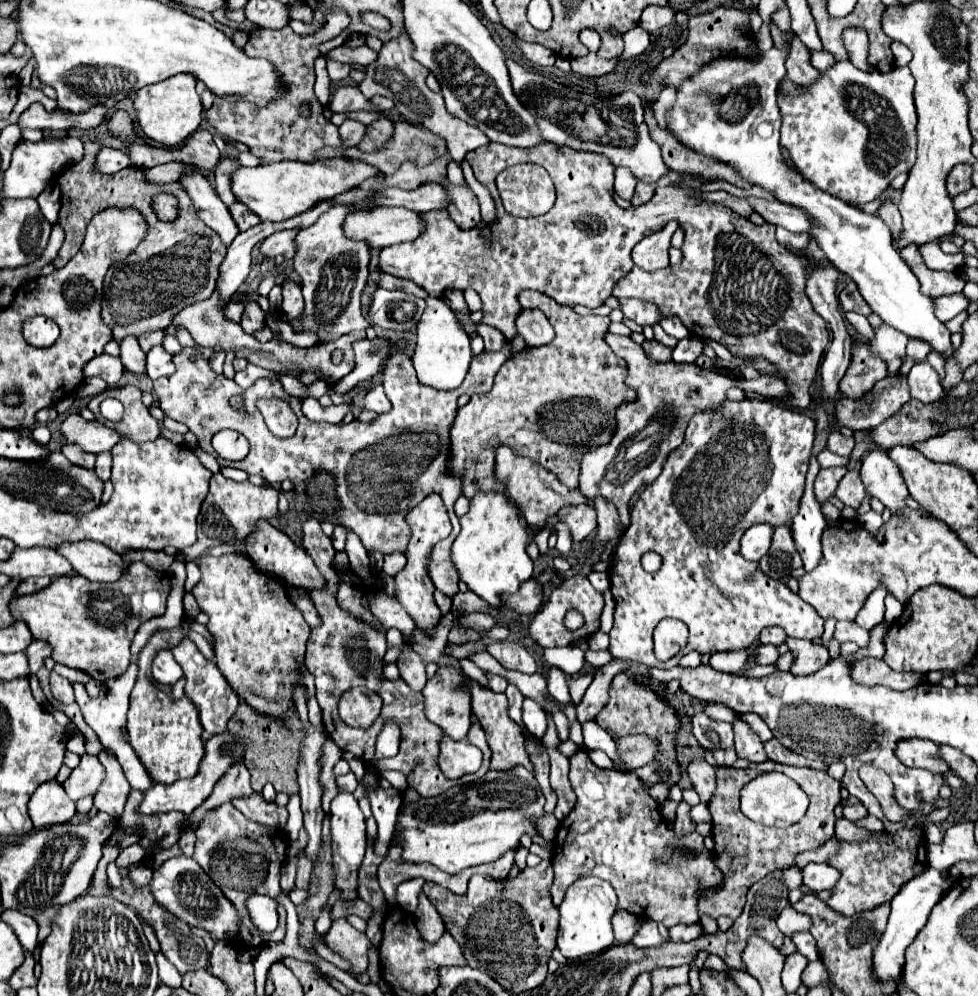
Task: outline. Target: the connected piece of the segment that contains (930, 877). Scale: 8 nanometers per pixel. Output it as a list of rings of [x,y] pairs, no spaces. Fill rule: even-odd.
[[[928,866],[922,874],[914,876],[912,880],[906,882],[904,888],[900,888],[900,892],[892,900],[892,912],[890,912],[890,918],[888,918],[888,926],[886,926],[882,938],[880,938],[880,944],[874,948],[874,972],[876,972],[876,978],[896,980],[902,974],[904,952],[906,952],[908,944],[924,928],[932,908],[942,900],[942,896],[950,890],[950,886],[952,886],[952,882],[946,878],[944,872]]]

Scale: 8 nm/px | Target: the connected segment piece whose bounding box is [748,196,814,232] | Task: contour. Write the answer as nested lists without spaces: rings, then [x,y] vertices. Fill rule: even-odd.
[[[750,196],[748,200],[750,200],[754,212],[758,212],[768,224],[782,226],[790,232],[812,232],[812,228],[814,228],[812,220],[808,218],[808,214],[804,214],[802,208],[782,204],[782,202],[776,202],[776,200],[768,202],[768,200],[754,198],[754,196]]]

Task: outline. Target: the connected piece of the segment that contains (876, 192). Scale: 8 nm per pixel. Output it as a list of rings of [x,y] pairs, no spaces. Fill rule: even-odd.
[[[836,62],[828,72],[820,74],[816,84],[808,86],[806,94],[792,98],[778,94],[782,130],[780,144],[790,152],[798,170],[812,180],[820,190],[830,192],[852,204],[864,204],[876,200],[890,182],[902,174],[910,172],[916,162],[916,108],[912,104],[914,80],[910,70],[894,68],[892,72],[864,72],[850,62]]]

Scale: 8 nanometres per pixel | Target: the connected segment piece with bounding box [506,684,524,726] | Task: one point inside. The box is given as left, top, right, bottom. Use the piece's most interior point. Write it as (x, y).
(515, 698)

